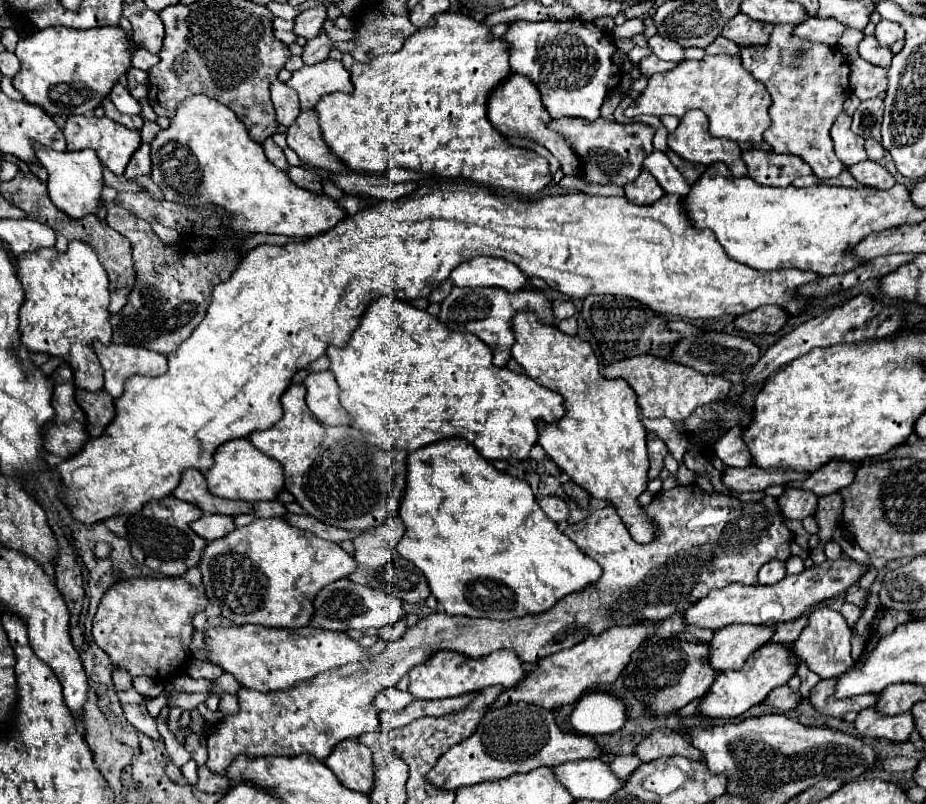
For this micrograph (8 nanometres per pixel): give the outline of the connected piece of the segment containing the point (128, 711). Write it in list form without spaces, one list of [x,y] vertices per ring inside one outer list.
[[[127,703],[127,705],[123,705],[123,715],[135,729],[149,735],[151,739],[159,739],[155,719],[147,713],[145,703]]]

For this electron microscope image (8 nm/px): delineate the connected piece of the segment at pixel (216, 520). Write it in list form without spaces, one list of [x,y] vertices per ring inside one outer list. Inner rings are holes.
[[[203,515],[195,523],[191,523],[191,529],[203,539],[213,541],[229,535],[235,529],[235,525],[233,525],[233,517],[229,515]]]

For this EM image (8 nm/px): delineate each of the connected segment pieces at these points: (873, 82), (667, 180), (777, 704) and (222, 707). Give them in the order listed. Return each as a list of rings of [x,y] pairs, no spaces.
[[[855,59],[851,63],[851,91],[859,99],[879,97],[887,89],[887,69],[875,67],[863,59]]]
[[[653,151],[645,157],[643,169],[647,169],[659,185],[665,189],[665,193],[677,193],[685,197],[689,193],[689,183],[683,179],[683,175],[671,165],[669,157],[663,151]]]
[[[781,685],[777,687],[767,699],[765,703],[773,709],[779,709],[779,711],[789,711],[789,709],[795,709],[799,703],[801,703],[801,693],[799,691],[793,691],[789,689],[789,685]]]
[[[223,695],[221,697],[221,703],[219,703],[219,711],[223,715],[231,715],[231,713],[237,713],[239,705],[237,705],[237,697],[235,695]]]

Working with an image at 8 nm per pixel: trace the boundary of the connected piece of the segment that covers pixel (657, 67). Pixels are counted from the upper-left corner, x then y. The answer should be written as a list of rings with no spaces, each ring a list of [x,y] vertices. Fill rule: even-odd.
[[[651,55],[651,57],[647,57],[647,59],[643,59],[643,61],[639,63],[639,67],[641,67],[641,75],[643,75],[643,77],[647,77],[647,79],[649,79],[651,75],[655,75],[655,73],[671,71],[675,65],[677,65],[677,63],[661,61],[661,59],[657,59],[655,55]]]

